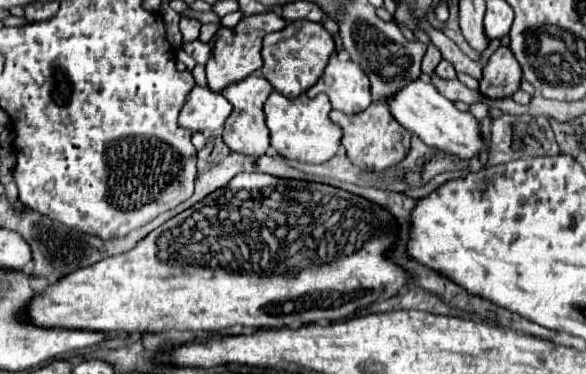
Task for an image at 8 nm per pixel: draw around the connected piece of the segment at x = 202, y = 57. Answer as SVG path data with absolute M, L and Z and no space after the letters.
M199 39L197 41L189 41L189 43L181 43L181 49L191 55L199 65L205 65L209 55L211 55L211 47L207 43L201 43Z

